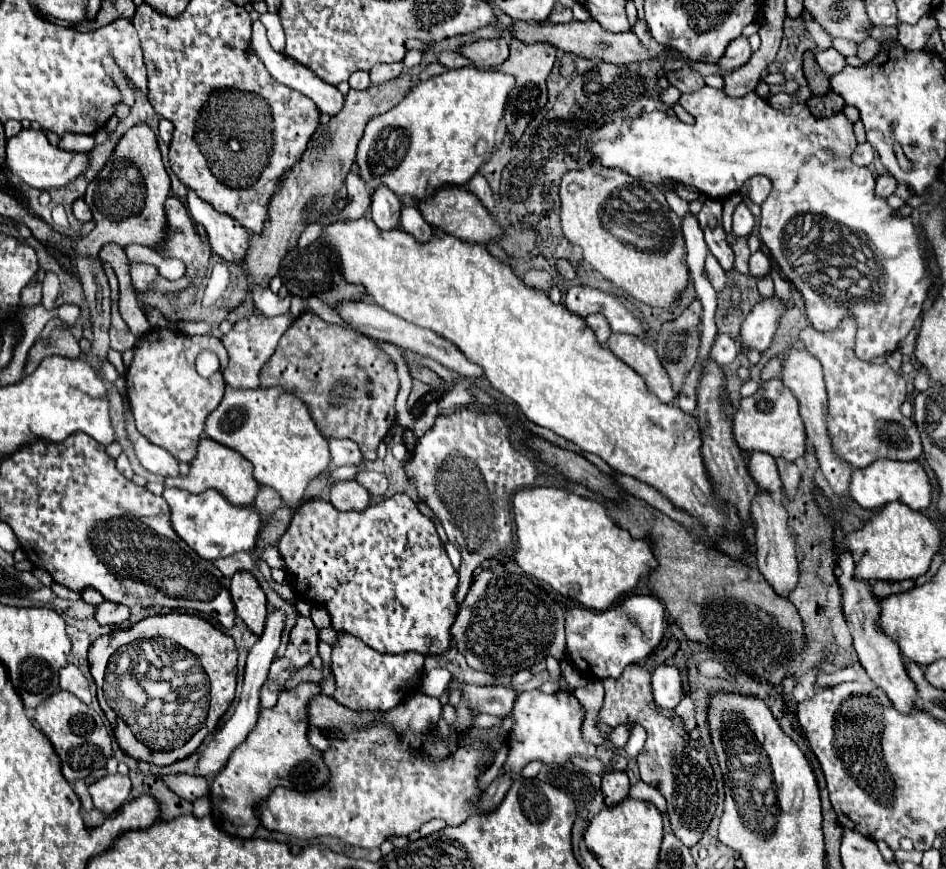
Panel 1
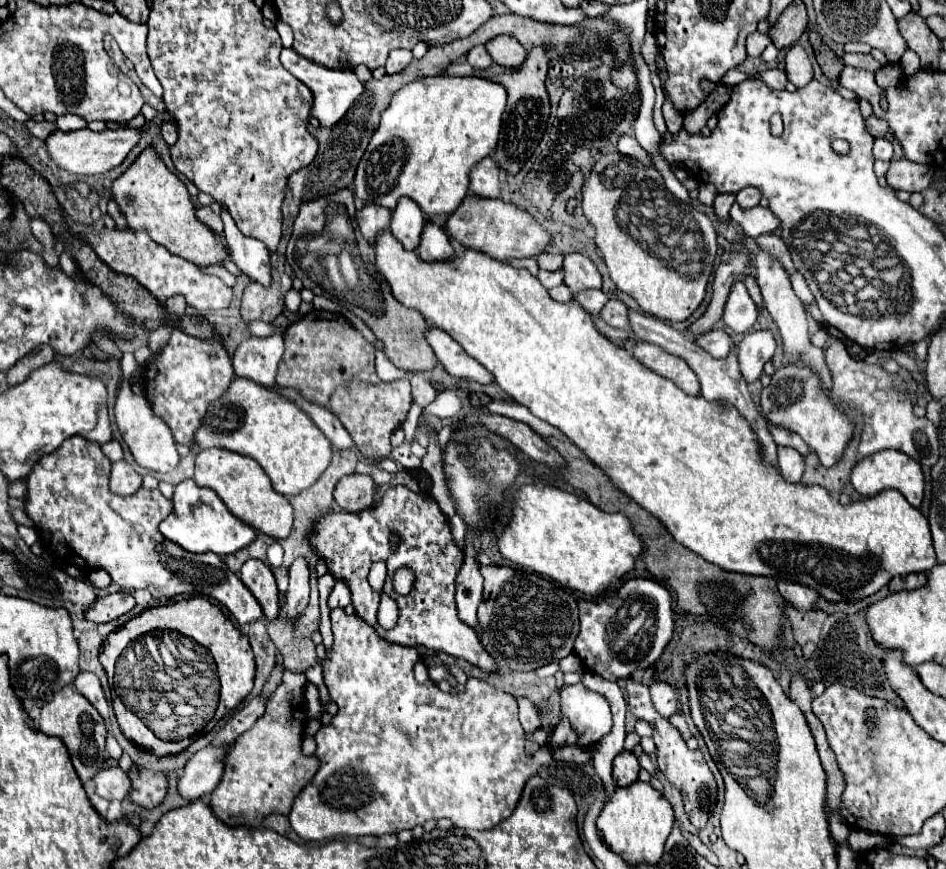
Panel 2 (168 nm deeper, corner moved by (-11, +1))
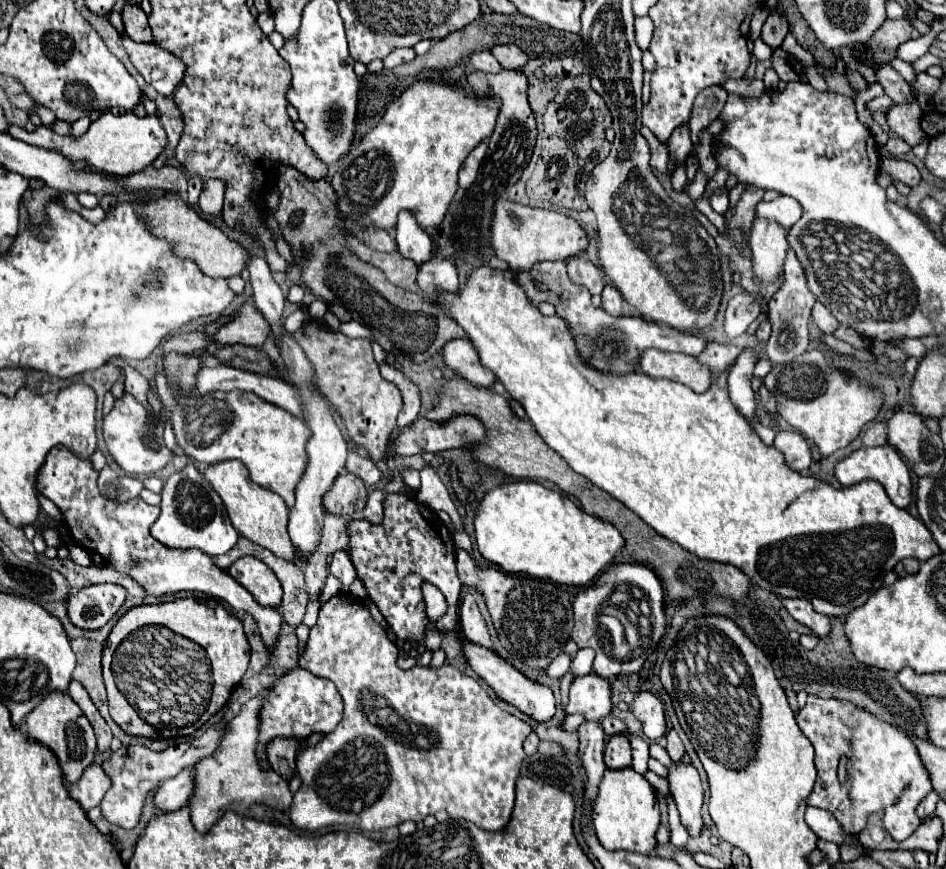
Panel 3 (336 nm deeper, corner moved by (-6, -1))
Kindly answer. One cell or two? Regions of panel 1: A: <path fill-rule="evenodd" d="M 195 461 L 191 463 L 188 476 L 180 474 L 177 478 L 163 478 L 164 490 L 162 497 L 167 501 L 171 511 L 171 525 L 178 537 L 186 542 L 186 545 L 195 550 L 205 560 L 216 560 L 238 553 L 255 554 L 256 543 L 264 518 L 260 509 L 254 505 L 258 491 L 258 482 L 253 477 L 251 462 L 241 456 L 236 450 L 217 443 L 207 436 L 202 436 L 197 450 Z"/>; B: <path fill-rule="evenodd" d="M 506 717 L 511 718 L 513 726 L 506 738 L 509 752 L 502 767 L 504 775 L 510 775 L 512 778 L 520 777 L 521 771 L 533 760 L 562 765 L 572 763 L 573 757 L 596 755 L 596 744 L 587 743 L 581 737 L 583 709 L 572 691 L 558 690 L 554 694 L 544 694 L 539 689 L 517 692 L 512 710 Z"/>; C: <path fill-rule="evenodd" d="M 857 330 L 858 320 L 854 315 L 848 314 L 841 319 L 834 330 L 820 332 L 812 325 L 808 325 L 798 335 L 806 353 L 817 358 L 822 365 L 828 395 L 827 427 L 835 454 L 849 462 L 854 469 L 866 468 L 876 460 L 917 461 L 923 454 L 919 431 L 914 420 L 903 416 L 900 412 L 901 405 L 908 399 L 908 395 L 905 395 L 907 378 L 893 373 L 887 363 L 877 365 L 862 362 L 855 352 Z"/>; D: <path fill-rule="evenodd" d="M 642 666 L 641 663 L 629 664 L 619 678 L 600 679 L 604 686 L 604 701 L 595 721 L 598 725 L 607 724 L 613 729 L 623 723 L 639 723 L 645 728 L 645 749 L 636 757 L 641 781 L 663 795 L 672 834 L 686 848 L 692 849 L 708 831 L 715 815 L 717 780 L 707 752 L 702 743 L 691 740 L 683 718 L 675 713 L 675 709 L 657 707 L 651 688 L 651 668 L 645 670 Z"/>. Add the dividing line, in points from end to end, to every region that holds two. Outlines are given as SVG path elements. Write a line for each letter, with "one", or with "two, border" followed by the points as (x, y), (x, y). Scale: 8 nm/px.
A: two, border (166, 489), (177, 486), (193, 493), (200, 493), (214, 488), (233, 504), (253, 505)
B: one
C: one
D: one

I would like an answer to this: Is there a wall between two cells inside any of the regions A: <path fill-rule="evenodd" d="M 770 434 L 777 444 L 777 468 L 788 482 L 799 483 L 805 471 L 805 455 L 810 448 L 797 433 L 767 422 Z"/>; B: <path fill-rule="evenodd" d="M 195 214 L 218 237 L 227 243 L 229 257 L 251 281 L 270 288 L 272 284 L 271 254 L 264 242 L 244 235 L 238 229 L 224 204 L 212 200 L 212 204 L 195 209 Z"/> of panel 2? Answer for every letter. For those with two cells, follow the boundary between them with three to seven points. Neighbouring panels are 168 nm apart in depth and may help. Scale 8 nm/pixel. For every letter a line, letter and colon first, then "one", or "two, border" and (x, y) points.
A: two, border (777, 445), (793, 446), (804, 456)
B: two, border (224, 209), (220, 213), (223, 237)

